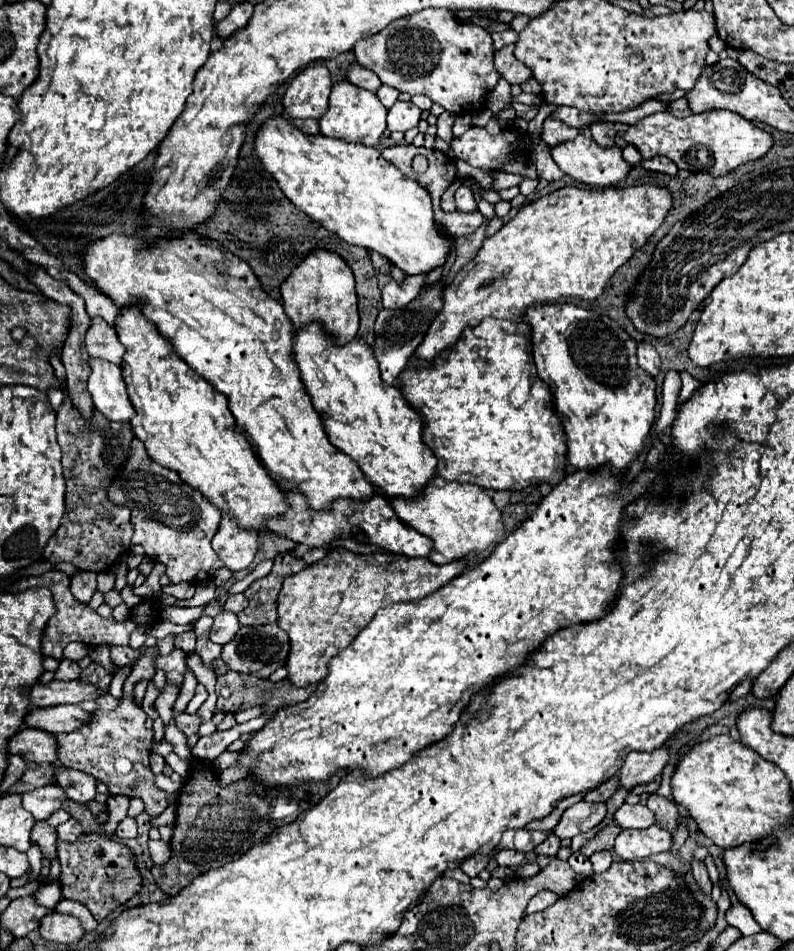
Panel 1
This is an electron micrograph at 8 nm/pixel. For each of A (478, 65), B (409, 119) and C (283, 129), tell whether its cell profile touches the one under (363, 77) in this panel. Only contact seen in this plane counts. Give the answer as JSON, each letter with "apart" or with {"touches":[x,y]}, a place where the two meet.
{"A":{"touches":[370,70]},"B":"apart","C":"apart"}

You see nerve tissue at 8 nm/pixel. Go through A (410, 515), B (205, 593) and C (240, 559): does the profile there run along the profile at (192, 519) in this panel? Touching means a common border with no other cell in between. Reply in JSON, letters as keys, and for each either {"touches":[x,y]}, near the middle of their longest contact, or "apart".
{"A":"apart","B":{"touches":[203,580]},"C":{"touches":[211,542]}}

